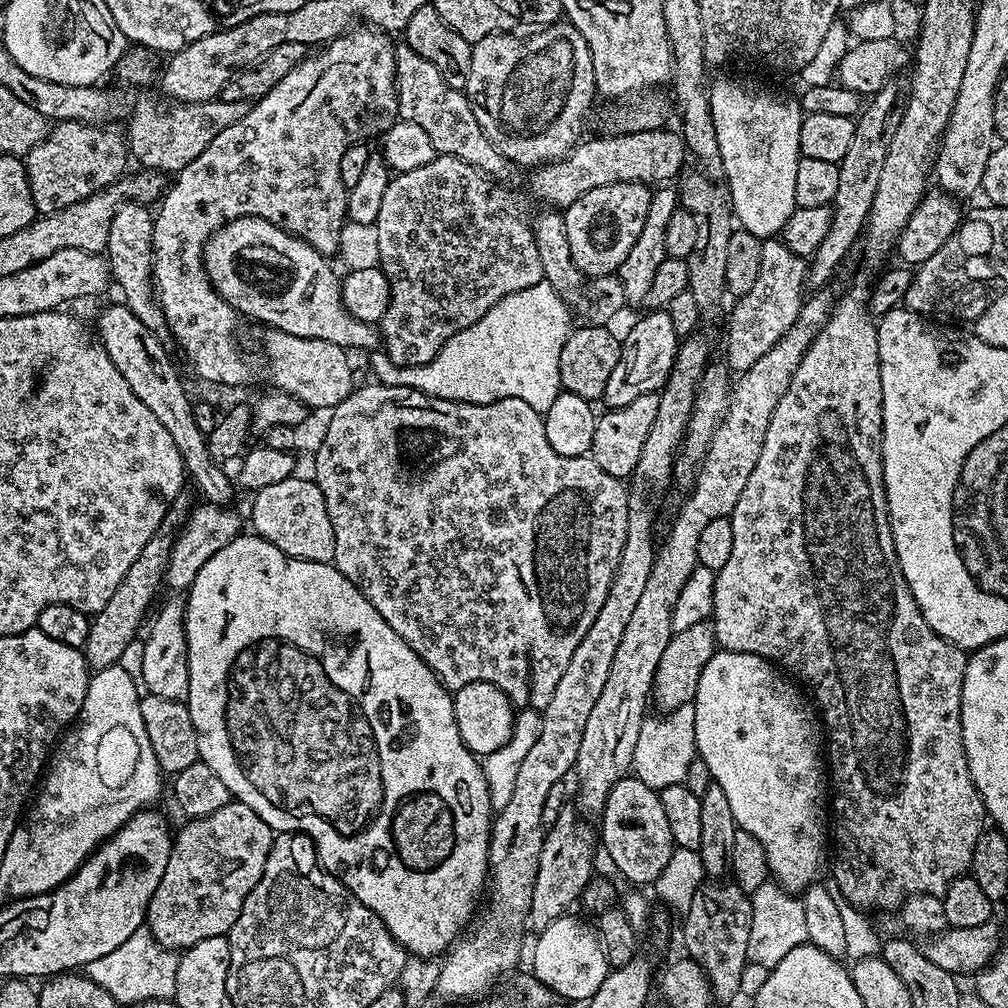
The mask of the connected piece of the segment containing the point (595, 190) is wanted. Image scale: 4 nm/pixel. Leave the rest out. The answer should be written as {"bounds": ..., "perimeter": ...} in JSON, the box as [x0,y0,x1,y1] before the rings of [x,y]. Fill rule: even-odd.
{"bounds":[562,180,653,278],"perimeter":[[[618,180],[615,183],[604,184],[597,183],[595,186],[589,187],[590,190],[581,191],[579,198],[570,207],[562,212],[564,221],[566,222],[566,238],[570,242],[570,254],[576,269],[583,272],[585,277],[595,278],[597,276],[611,276],[616,274],[622,262],[625,261],[626,256],[630,253],[631,247],[637,242],[639,235],[642,234],[642,228],[646,223],[647,210],[650,208],[653,189],[647,183],[641,183],[634,180]]]}

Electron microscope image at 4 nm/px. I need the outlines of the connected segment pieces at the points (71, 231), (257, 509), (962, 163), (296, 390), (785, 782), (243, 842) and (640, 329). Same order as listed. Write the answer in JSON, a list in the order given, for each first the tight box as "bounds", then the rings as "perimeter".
[{"bounds":[8,170,166,268],"perimeter":[[[156,170],[144,171],[148,172],[140,172],[137,176],[125,175],[117,180],[112,187],[106,188],[102,192],[95,192],[74,206],[66,206],[57,212],[41,215],[22,230],[18,230],[8,237],[9,244],[16,248],[26,248],[28,252],[28,257],[22,258],[20,268],[28,268],[31,264],[37,264],[42,258],[67,248],[81,248],[87,252],[103,253],[108,247],[111,220],[116,214],[118,201],[135,201],[138,204],[148,206],[151,205],[151,200],[156,202],[163,197],[166,191],[166,180],[165,184],[163,180],[165,177]]]},{"bounds":[251,474,336,564],"perimeter":[[[300,474],[286,477],[282,482],[257,491],[252,496],[252,528],[251,531],[261,536],[266,542],[278,546],[287,556],[302,558],[310,562],[332,564],[336,559],[334,554],[334,526],[330,526],[330,514],[326,514],[326,498],[322,498],[322,490],[315,479],[303,480]]]},{"bounds":[934,56,998,194],"perimeter":[[[969,56],[972,64],[966,62],[966,72],[963,75],[962,86],[958,86],[958,98],[952,107],[952,117],[944,130],[942,145],[934,158],[934,180],[939,187],[950,194],[956,192],[981,191],[986,174],[986,166],[998,147],[998,137],[994,126],[994,98],[996,91],[994,78],[986,71],[982,63],[985,56]]]},{"bounds":[264,331,354,409],"perimeter":[[[265,331],[264,352],[268,355],[268,368],[272,371],[272,380],[277,389],[294,398],[298,398],[309,409],[316,407],[332,407],[340,404],[354,390],[352,384],[352,364],[348,361],[349,353],[334,342],[320,341],[318,338],[295,337],[294,334]]]},{"bounds":[692,650,830,894],"perimeter":[[[717,650],[710,658],[710,662],[706,662],[706,670],[702,670],[702,678],[698,678],[698,690],[694,701],[696,713],[694,714],[694,726],[692,729],[696,735],[698,756],[702,762],[708,764],[709,774],[714,783],[726,790],[726,798],[730,801],[730,810],[734,810],[734,818],[737,825],[747,830],[750,834],[754,834],[754,838],[758,838],[758,842],[762,842],[762,850],[766,850],[766,858],[768,859],[768,870],[774,877],[775,882],[789,893],[800,894],[807,889],[811,889],[816,884],[814,883],[816,875],[819,874],[820,863],[824,860],[824,843],[827,840],[829,843],[830,840],[829,833],[828,836],[824,833],[824,827],[827,824],[829,827],[830,824],[830,812],[826,807],[826,796],[824,800],[826,752],[822,747],[822,720],[814,707],[813,701],[807,695],[804,697],[787,678],[789,679],[771,660],[764,660],[761,656],[755,656],[749,652]]]},{"bounds":[146,802,272,950],"perimeter":[[[233,802],[214,810],[214,814],[192,818],[179,833],[175,833],[170,850],[170,862],[166,862],[166,874],[158,882],[158,890],[150,898],[146,927],[152,937],[164,948],[183,950],[192,948],[202,938],[227,936],[238,922],[238,914],[254,886],[262,878],[266,858],[272,849],[272,828],[254,814],[250,806]]]},{"bounds":[602,310,678,408],"perimeter":[[[652,310],[647,314],[649,316],[642,317],[628,333],[623,333],[618,366],[614,366],[602,397],[608,408],[626,406],[647,392],[660,392],[672,372],[678,337],[670,322],[670,314],[666,310]]]}]

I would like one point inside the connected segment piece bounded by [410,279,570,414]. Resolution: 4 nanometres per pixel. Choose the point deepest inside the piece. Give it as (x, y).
(513, 351)

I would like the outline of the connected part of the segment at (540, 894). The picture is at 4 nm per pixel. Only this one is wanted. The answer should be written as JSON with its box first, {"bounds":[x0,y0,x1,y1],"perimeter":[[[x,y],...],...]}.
{"bounds":[527,810,594,930],"perimeter":[[[571,810],[560,813],[558,819],[547,829],[544,848],[538,862],[537,881],[534,882],[532,908],[527,923],[539,930],[550,926],[558,917],[565,915],[572,903],[579,901],[584,888],[594,875],[592,869],[592,836],[582,821],[576,820]]]}

